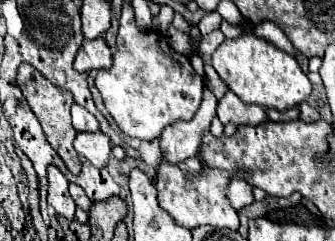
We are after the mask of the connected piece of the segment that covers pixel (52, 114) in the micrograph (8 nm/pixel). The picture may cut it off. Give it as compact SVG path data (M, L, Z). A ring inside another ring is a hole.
M19 65L19 71L17 71L17 85L21 89L21 93L25 95L31 111L35 113L35 117L39 119L41 127L43 127L43 133L49 141L49 145L57 151L57 155L63 159L63 163L67 165L67 169L77 175L81 171L81 161L77 157L77 153L73 151L73 139L77 135L77 131L73 129L71 125L71 115L69 115L69 109L73 105L73 95L57 85L53 85L49 79L45 79L35 67L31 65Z

